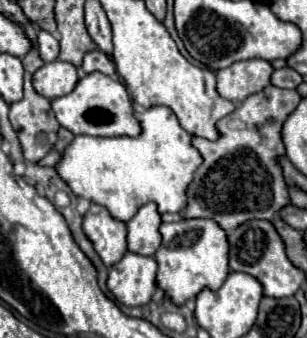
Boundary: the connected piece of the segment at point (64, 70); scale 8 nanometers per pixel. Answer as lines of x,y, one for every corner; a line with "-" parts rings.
58,60
44,64
32,74
34,90
48,100
72,92
76,82
78,82
76,68
68,62
58,62

